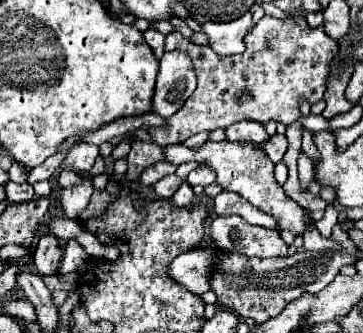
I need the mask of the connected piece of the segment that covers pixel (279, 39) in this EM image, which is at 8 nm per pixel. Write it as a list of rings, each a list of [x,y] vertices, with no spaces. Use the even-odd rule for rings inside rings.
[[[265,16],[245,38],[247,50],[235,56],[219,56],[207,46],[199,46],[183,38],[181,32],[167,36],[165,50],[183,50],[191,56],[197,72],[197,90],[167,122],[169,128],[151,128],[149,134],[159,146],[185,142],[197,132],[211,132],[229,128],[239,120],[255,120],[267,124],[269,120],[283,122],[285,126],[301,118],[297,98],[303,96],[311,104],[323,98],[327,90],[327,64],[339,52],[337,42],[331,40],[323,28],[309,28],[305,18],[293,16],[279,20]]]

